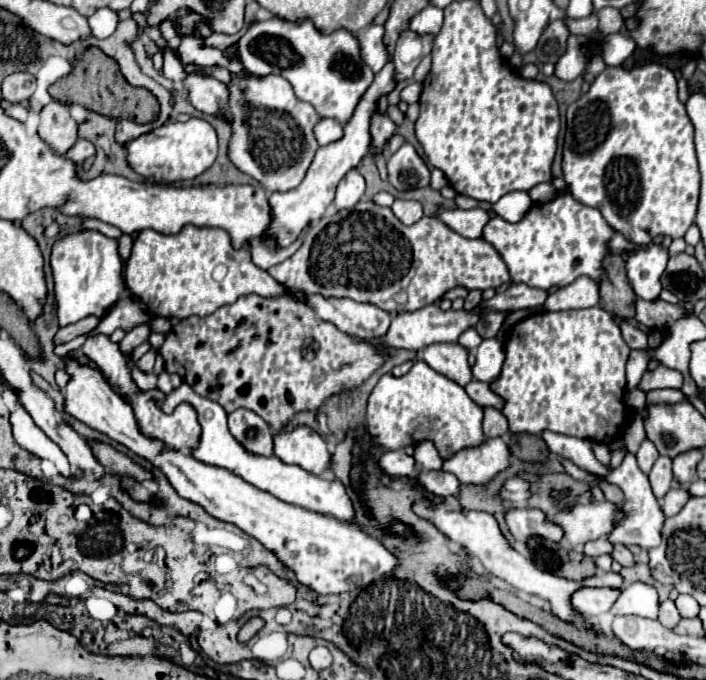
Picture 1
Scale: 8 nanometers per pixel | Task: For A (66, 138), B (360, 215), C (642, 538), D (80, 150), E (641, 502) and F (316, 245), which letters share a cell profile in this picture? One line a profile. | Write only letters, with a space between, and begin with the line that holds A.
A
B F
C E
D

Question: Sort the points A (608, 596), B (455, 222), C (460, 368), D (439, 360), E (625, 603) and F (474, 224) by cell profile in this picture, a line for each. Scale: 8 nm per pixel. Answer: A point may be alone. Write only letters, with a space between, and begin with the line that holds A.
A
B F
C D
E

